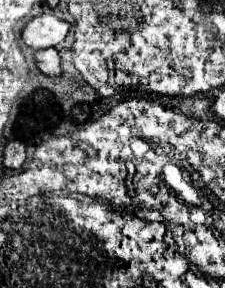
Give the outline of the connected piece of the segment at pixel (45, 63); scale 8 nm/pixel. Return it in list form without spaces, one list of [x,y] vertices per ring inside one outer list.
[[[56,48],[38,50],[38,52],[36,52],[36,62],[38,62],[38,68],[40,68],[46,76],[60,76],[60,74],[62,74],[60,54],[58,54]]]

